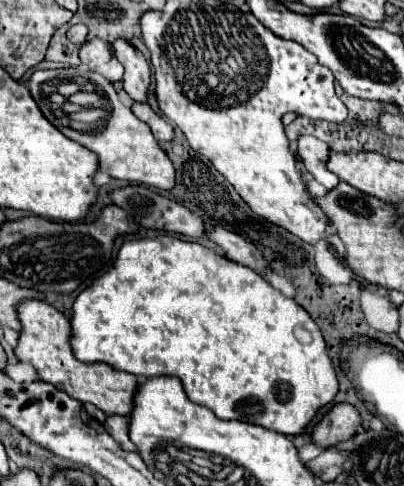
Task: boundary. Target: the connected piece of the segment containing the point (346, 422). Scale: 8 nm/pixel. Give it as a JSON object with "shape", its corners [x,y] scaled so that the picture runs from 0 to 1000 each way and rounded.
{"shape":[[[832,831],[817,852],[797,860],[797,868],[777,881],[777,914],[792,922],[822,922],[842,909],[866,905],[891,889],[896,860],[886,840],[871,831]]]}

